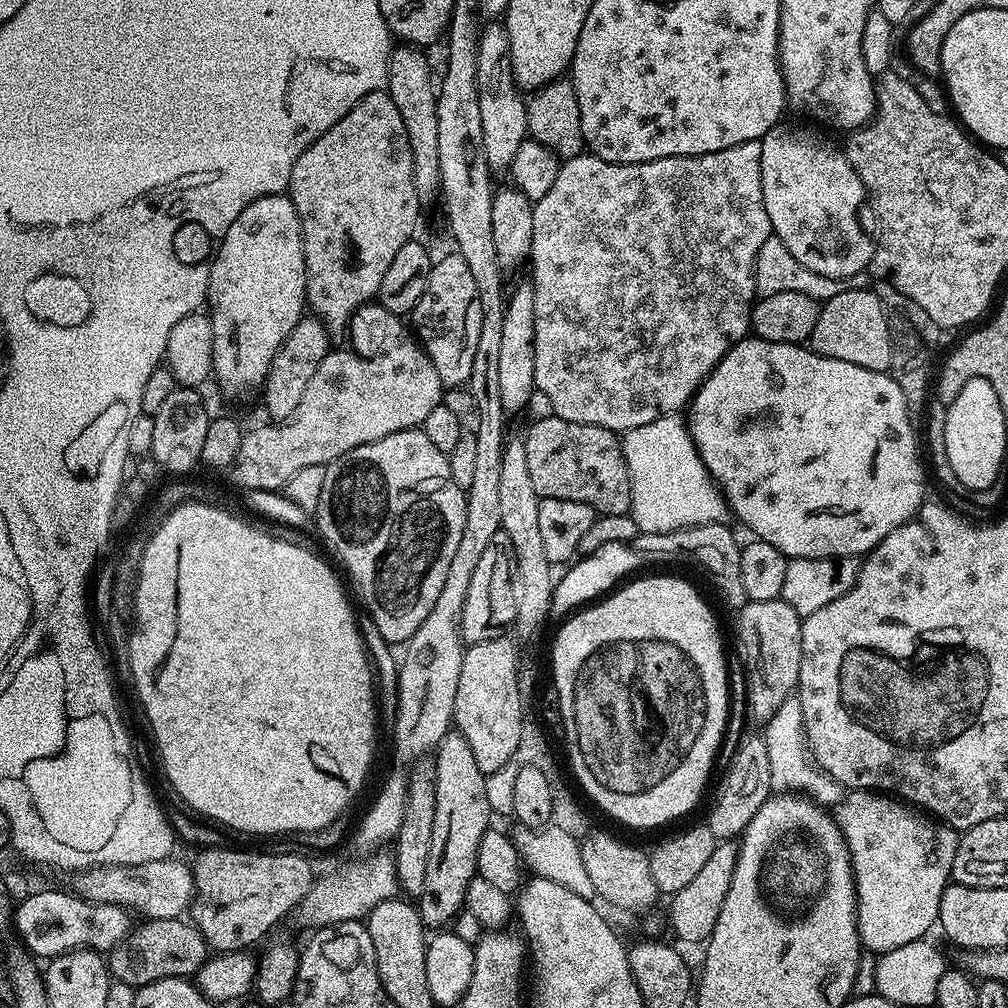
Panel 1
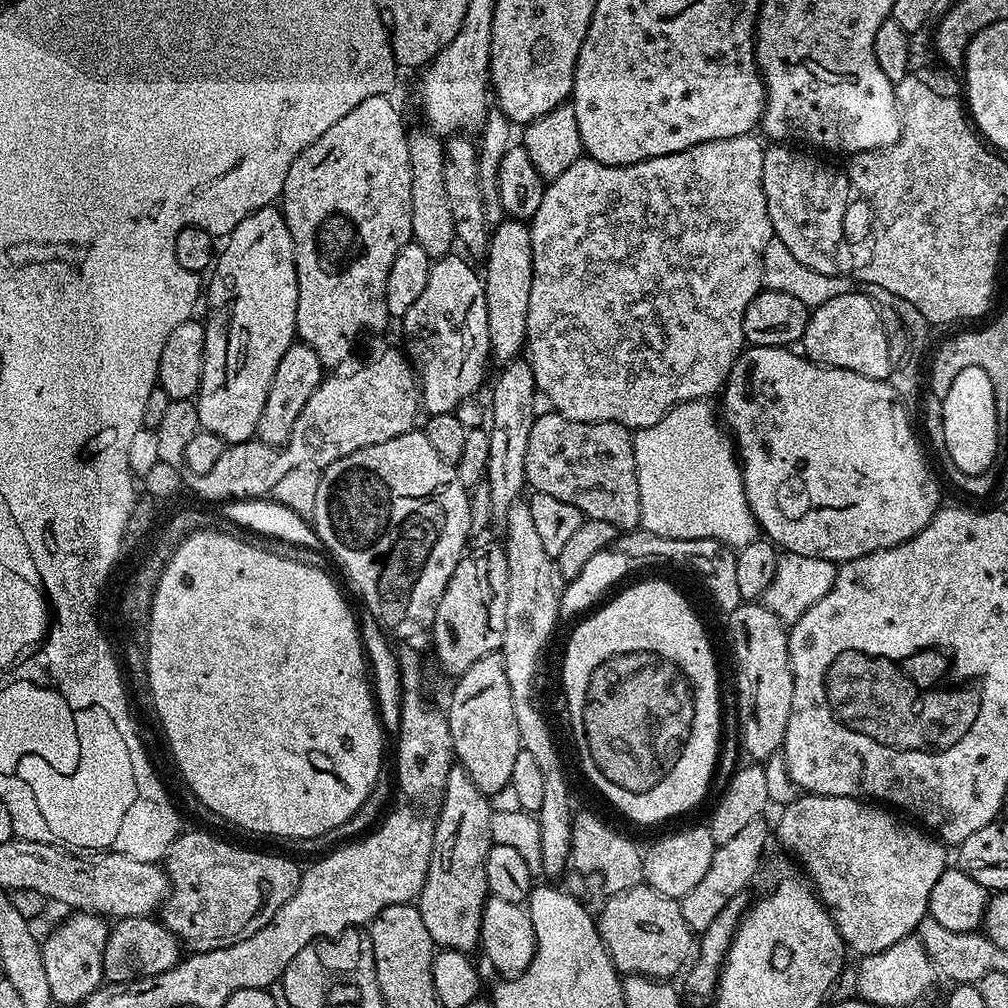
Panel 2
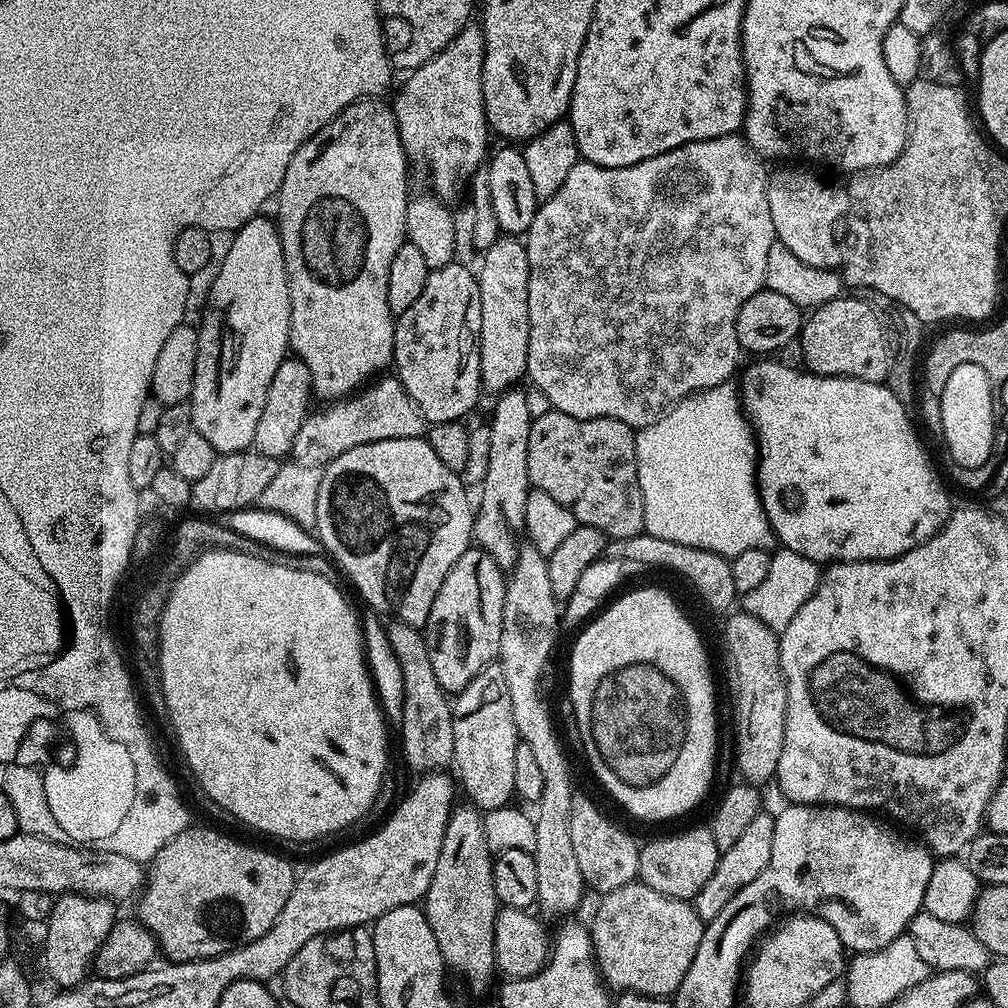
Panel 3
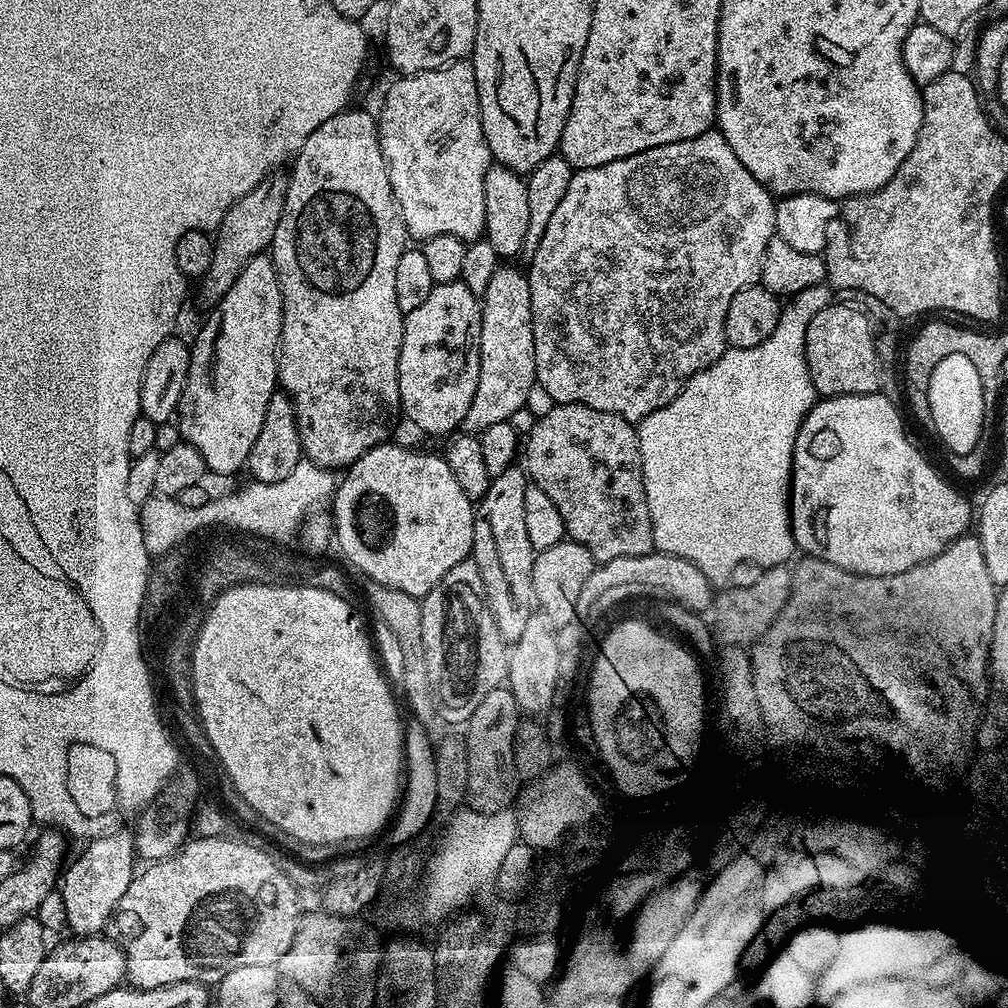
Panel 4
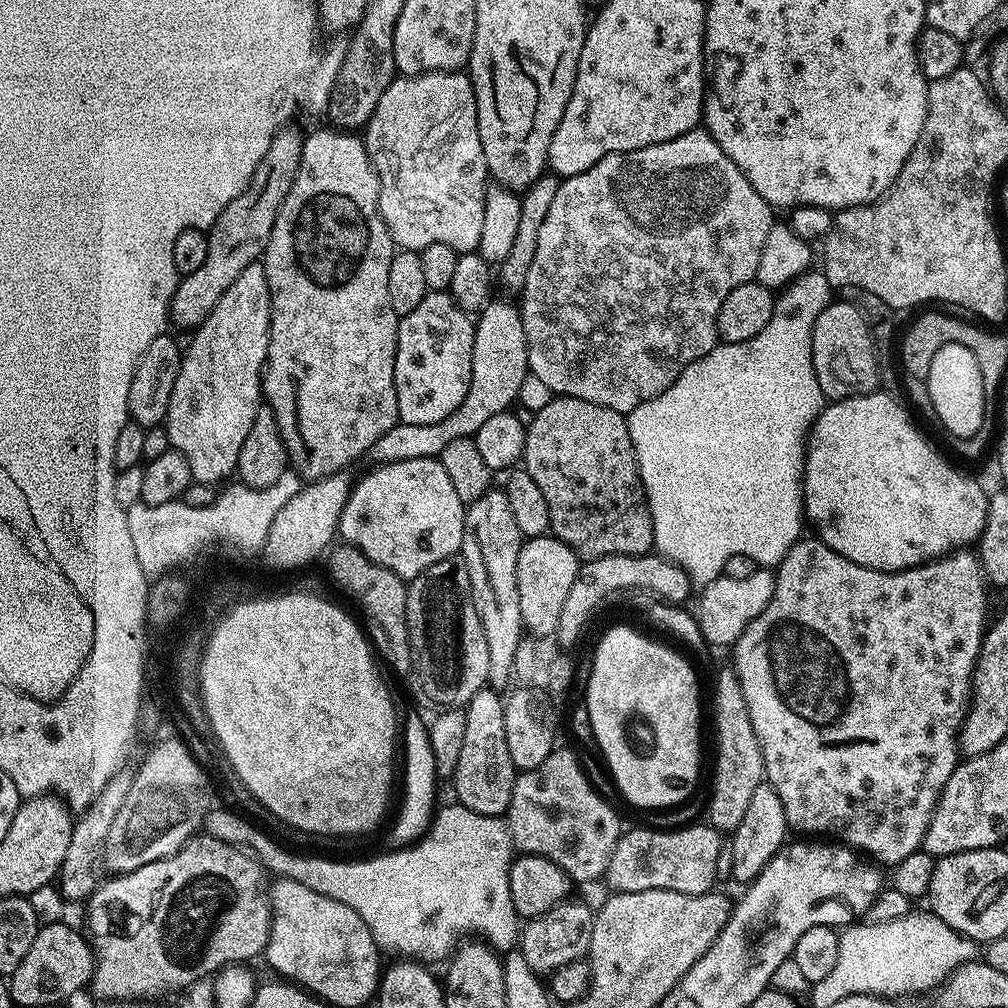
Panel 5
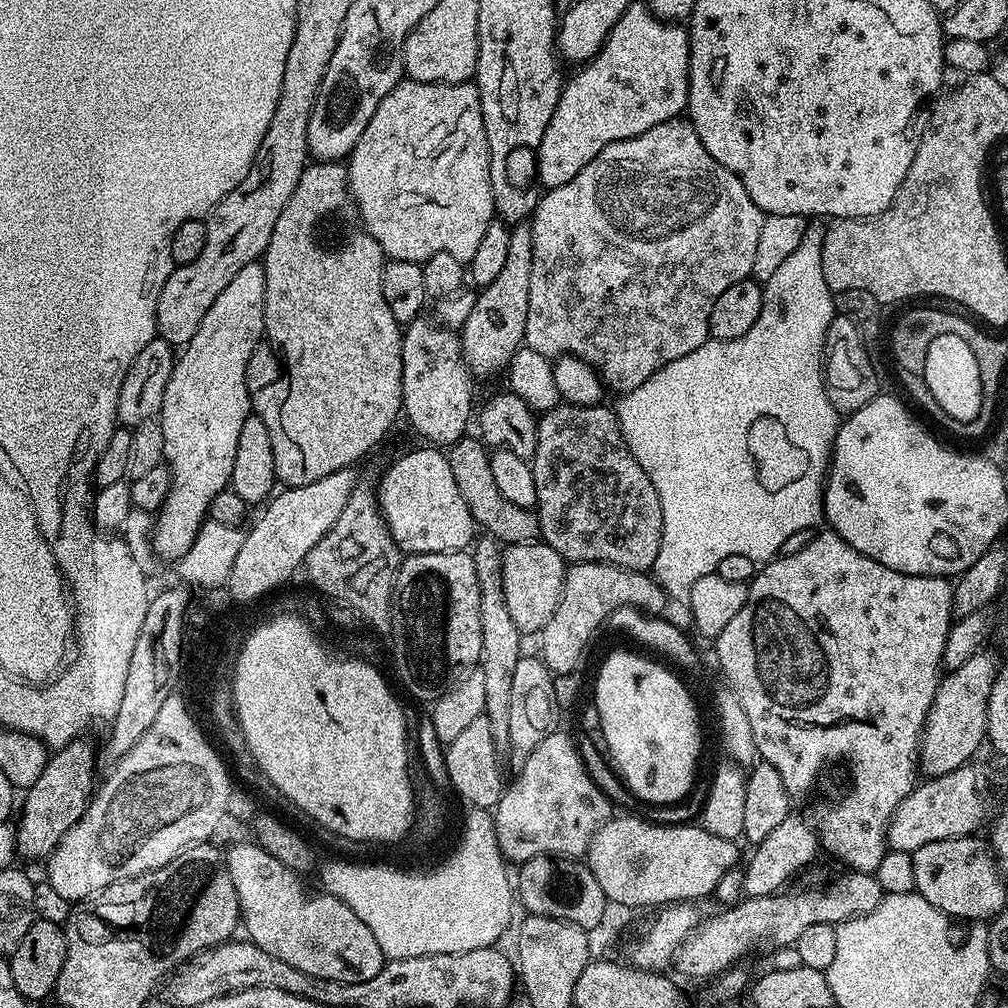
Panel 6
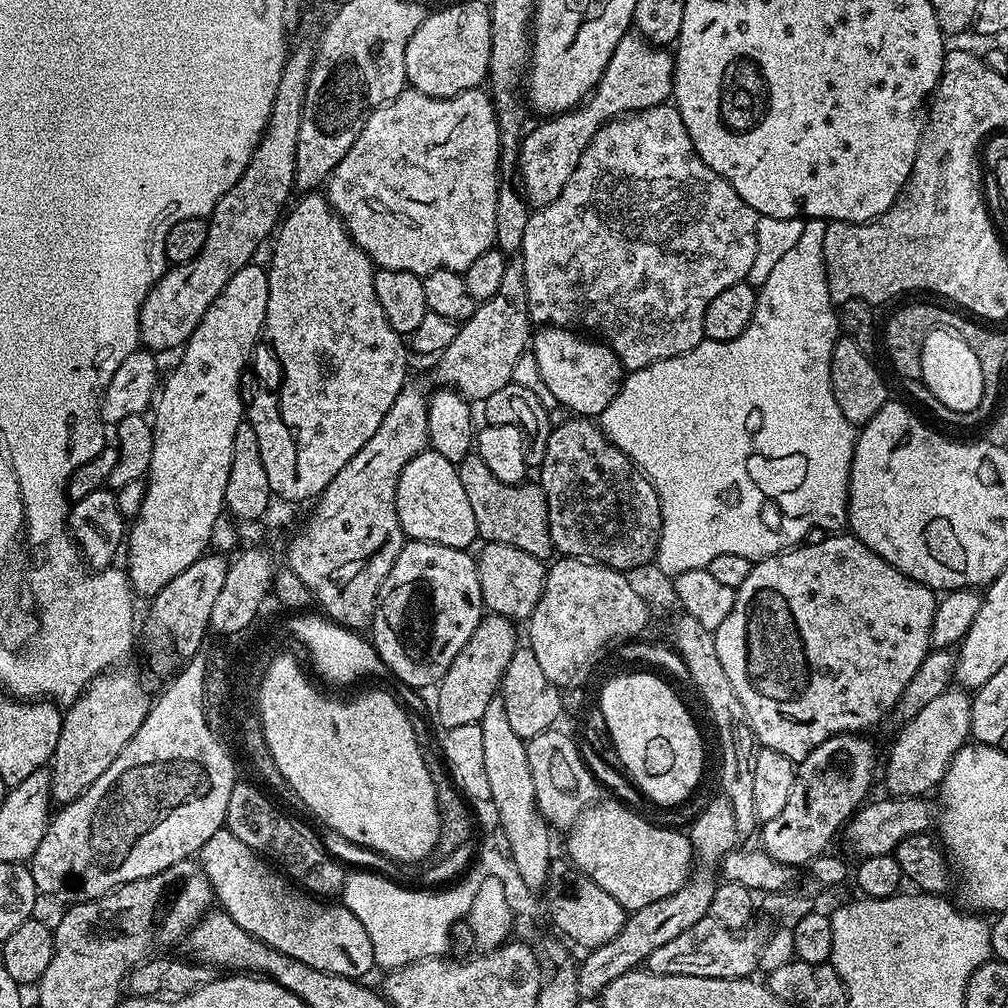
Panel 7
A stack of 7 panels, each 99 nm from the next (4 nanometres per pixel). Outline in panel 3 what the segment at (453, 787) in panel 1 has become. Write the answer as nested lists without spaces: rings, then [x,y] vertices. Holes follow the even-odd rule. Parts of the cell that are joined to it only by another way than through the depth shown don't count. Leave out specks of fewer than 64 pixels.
[[[457,807],[449,818],[442,840],[442,854],[438,854],[438,866],[428,887],[422,907],[434,930],[434,938],[460,940],[484,940],[490,948],[490,922],[498,922],[498,901],[492,877],[493,853],[484,837],[484,820],[475,807]]]

